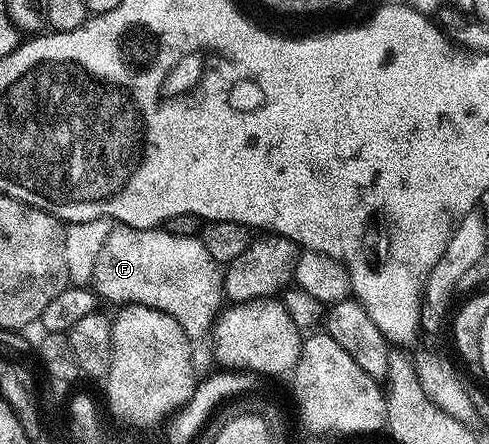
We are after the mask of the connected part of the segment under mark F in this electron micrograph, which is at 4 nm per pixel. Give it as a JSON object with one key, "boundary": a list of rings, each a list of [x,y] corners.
{"boundary":[[[112,224],[95,269],[93,289],[102,300],[104,297],[112,301],[115,307],[144,305],[169,315],[192,339],[212,332],[225,305],[219,262],[205,251],[199,237],[173,235],[166,227],[134,229]]]}

